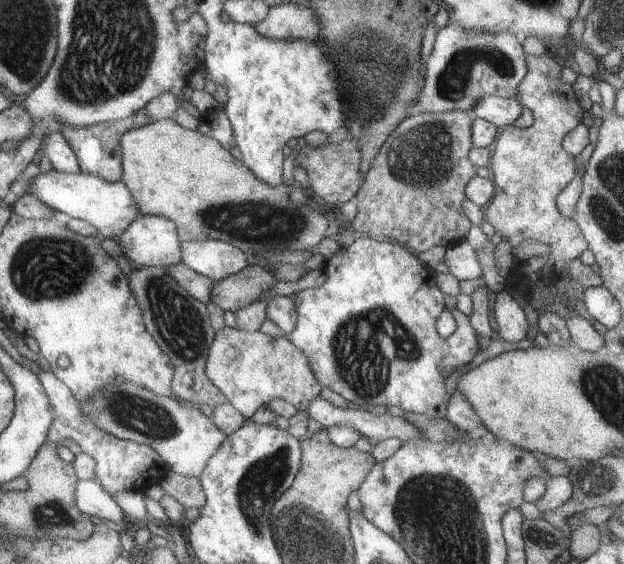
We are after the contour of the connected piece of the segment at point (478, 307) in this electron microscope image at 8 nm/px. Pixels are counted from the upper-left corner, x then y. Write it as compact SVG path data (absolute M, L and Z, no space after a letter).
M483 282L482 286L470 297L473 301L473 312L469 315L470 323L477 335L479 351L489 348L491 342L497 338L491 327L491 314L489 314L489 290Z

